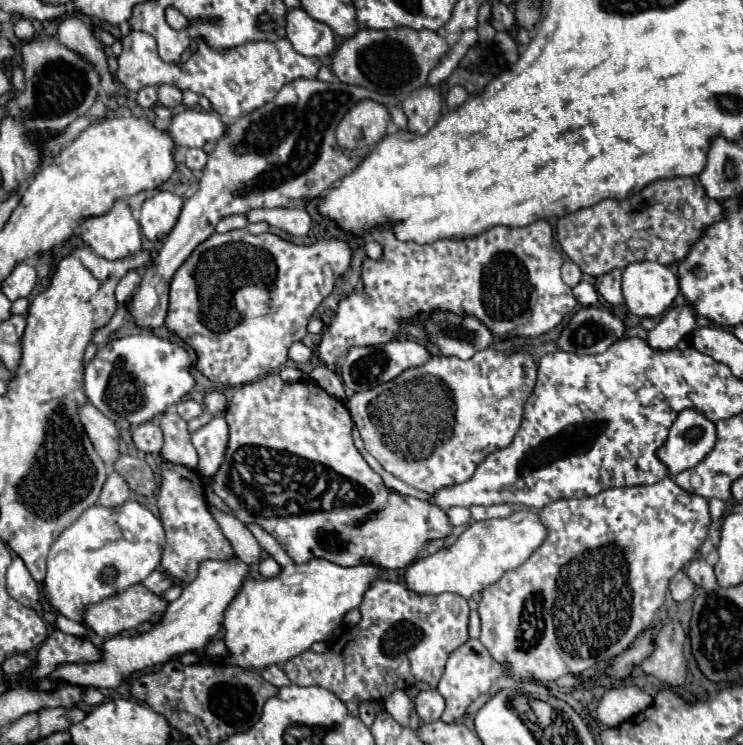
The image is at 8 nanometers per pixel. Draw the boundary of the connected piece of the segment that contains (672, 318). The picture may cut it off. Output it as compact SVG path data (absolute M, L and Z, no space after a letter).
M690 304L674 306L662 316L658 326L648 332L646 344L658 352L668 352L674 350L678 342L686 338L694 328L696 328L696 318L692 306Z

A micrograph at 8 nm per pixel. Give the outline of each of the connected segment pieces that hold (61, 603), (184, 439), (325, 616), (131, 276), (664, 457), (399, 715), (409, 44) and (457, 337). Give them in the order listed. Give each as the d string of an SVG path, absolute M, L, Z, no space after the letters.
M128 500L122 506L106 508L102 504L94 504L80 514L80 518L68 526L60 538L52 544L48 554L48 574L44 580L44 590L48 594L48 602L66 618L82 622L80 610L86 604L100 602L108 596L124 592L128 586L142 582L150 572L154 572L160 564L164 544L164 528L162 522L140 502Z
M168 408L160 416L158 426L164 432L164 448L162 448L160 456L166 462L196 468L198 454L190 442L190 432L186 428L186 422L178 416L178 412L174 408Z
M246 524L246 528L254 534L262 550L282 566L282 572L274 578L254 580L248 576L244 580L240 592L224 612L224 642L228 656L210 660L262 672L272 664L280 666L302 654L314 642L330 642L332 632L342 624L344 614L360 606L364 588L368 588L368 584L378 578L380 568L372 564L344 568L328 560L296 564L284 552L278 540L264 532L258 524Z
M136 270L128 272L128 274L118 282L118 286L116 286L116 300L118 300L118 304L126 302L128 296L132 296L132 292L136 290L138 284L140 284L140 276L138 276L138 272L136 272Z
M686 408L678 414L670 428L666 444L658 450L658 458L672 474L696 466L716 444L716 426L700 410Z
M396 690L383 701L385 710L402 726L420 728L420 719L405 690Z
M392 28L392 30L358 30L350 36L332 58L332 72L344 84L356 84L372 92L404 100L412 90L428 84L428 74L448 52L448 42L434 30Z
M434 312L422 322L430 342L440 348L444 356L462 360L472 358L478 350L488 348L496 338L474 316L456 316L452 312Z

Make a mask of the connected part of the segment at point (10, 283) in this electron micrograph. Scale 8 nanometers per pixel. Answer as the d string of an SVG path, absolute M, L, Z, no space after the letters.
M18 264L12 274L4 280L2 292L8 296L8 300L18 300L22 296L30 296L30 292L36 286L36 268L30 264Z

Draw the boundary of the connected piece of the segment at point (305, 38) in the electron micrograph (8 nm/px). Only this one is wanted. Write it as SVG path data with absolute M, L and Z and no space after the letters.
M292 8L286 14L286 38L302 56L324 58L334 52L334 32L328 24L310 18L302 8Z

